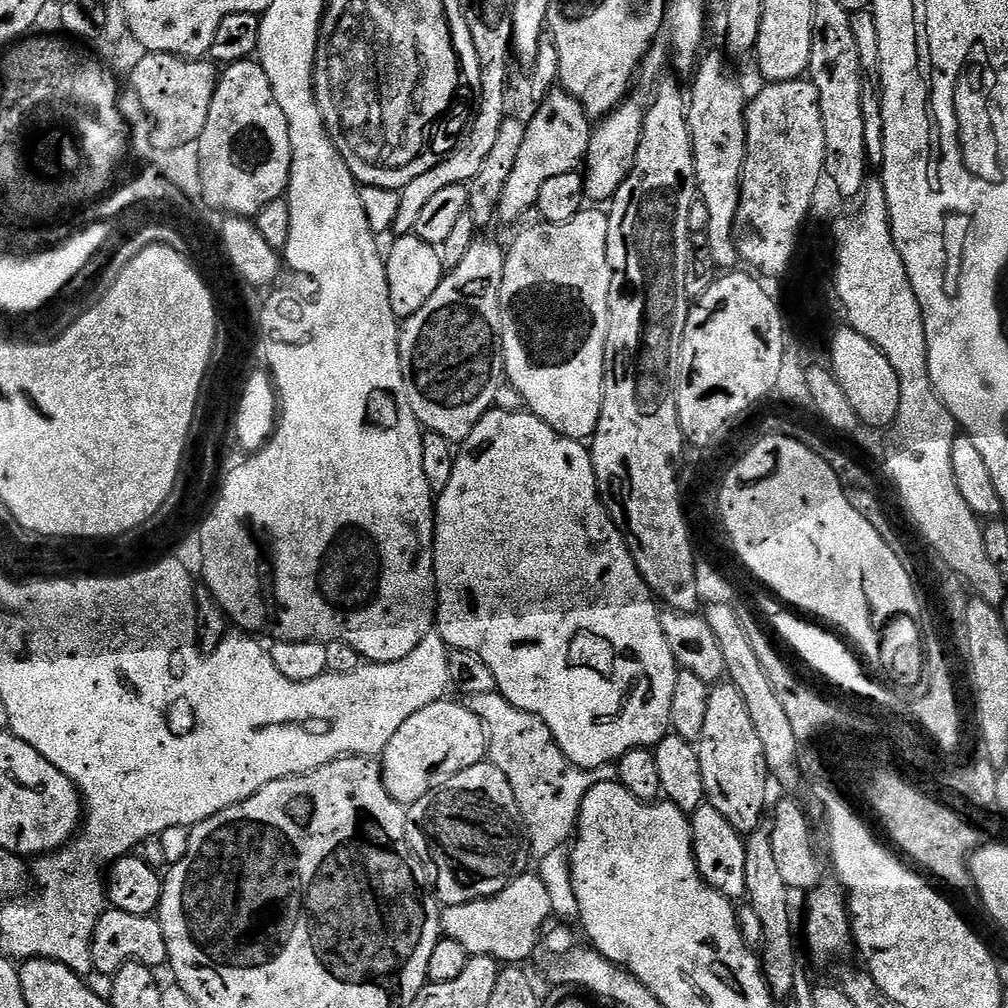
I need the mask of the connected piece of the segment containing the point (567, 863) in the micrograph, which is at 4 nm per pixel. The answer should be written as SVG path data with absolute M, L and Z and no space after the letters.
M499 690L471 697L470 707L487 728L489 737L487 759L512 783L514 796L518 798L524 827L528 829L528 846L533 857L539 858L538 875L550 894L550 906L560 918L580 916L578 898L572 881L572 852L560 848L577 831L588 791L598 782L595 771L571 764L558 746L550 726L534 714L530 714L506 699Z

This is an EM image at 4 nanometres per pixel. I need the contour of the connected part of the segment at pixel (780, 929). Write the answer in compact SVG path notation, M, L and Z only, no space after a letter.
M761 826L747 837L748 854L746 856L747 899L752 899L751 911L758 914L764 927L762 945L762 967L764 976L777 998L791 997L798 987L796 975L800 972L800 964L796 961L796 940L792 937L792 896L793 889L788 887L786 878L782 878L782 870L778 866L778 858L774 854L772 829Z

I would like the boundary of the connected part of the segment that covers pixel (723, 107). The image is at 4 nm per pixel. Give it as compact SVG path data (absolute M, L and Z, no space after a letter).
M710 52L699 61L694 72L696 82L692 86L692 96L690 92L687 114L688 126L692 129L691 157L696 166L698 192L702 200L704 196L704 208L708 211L707 249L721 269L732 270L738 264L734 229L737 227L736 211L740 208L744 162L748 159L746 96L744 100L739 82L728 73L727 62L718 53Z

